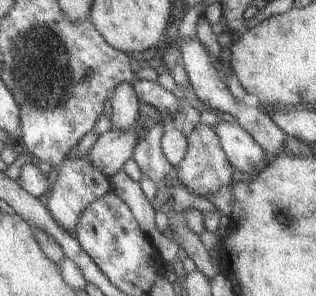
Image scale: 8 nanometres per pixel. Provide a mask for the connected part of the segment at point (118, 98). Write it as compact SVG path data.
M131 82L117 84L110 101L113 108L110 117L112 129L122 132L129 130L136 123L140 110L140 100Z

